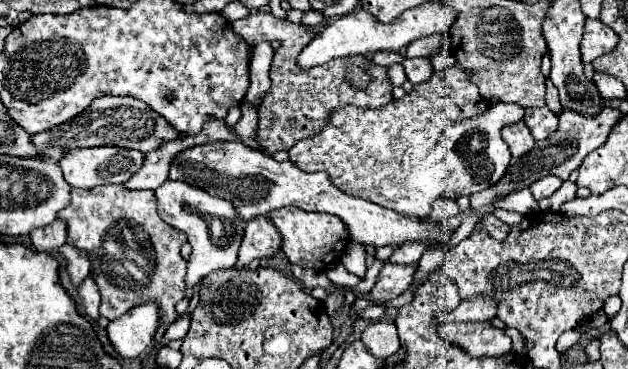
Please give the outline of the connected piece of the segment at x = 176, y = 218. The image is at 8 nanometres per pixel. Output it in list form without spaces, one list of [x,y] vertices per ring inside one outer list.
[[[167,180],[157,190],[157,212],[159,216],[173,228],[179,228],[187,234],[187,242],[193,246],[195,254],[205,256],[205,264],[189,264],[187,266],[187,298],[193,296],[193,286],[199,282],[199,278],[207,276],[213,270],[221,268],[233,268],[239,252],[239,244],[243,238],[243,220],[235,214],[231,202],[215,198],[207,194],[205,190],[193,188],[185,182]]]

